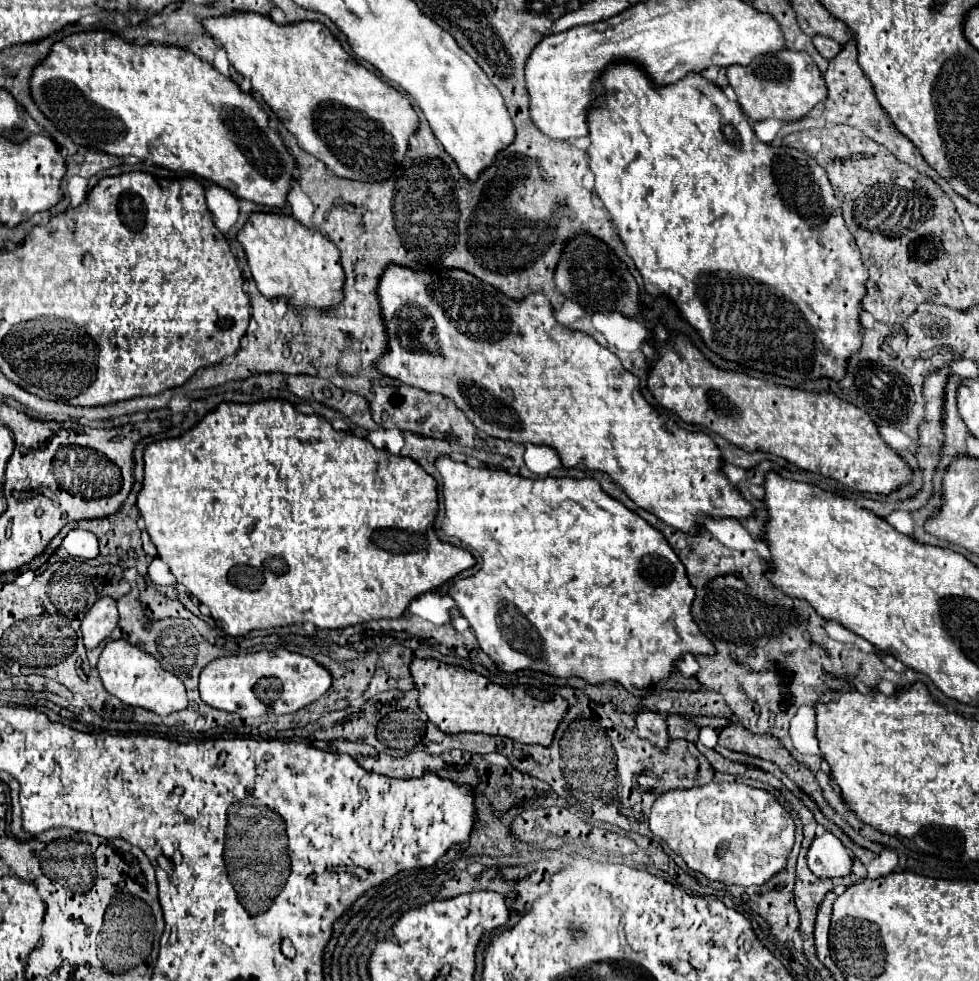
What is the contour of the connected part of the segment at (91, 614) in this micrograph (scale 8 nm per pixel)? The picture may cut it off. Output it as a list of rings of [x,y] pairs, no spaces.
[[[100,598],[84,616],[82,620],[82,636],[84,636],[84,646],[94,648],[102,640],[106,640],[112,630],[118,624],[118,610],[116,610],[116,600],[112,598]]]

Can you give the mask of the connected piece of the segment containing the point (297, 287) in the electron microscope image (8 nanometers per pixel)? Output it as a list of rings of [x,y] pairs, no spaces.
[[[252,212],[250,218],[236,238],[246,252],[254,282],[266,298],[284,296],[288,304],[320,308],[330,308],[342,300],[344,270],[338,248],[328,236],[288,214]]]

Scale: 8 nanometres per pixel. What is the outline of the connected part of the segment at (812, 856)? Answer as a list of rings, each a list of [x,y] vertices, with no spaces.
[[[824,832],[822,836],[816,836],[812,840],[806,860],[808,860],[808,868],[818,878],[846,876],[850,874],[852,868],[852,856],[842,846],[842,842],[830,832]]]

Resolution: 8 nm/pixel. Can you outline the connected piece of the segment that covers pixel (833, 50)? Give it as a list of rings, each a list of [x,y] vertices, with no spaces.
[[[812,36],[812,42],[814,42],[816,50],[818,50],[826,60],[834,58],[834,56],[840,52],[840,44],[838,44],[836,40],[828,38],[828,36]]]

